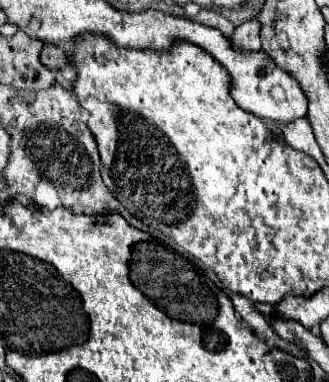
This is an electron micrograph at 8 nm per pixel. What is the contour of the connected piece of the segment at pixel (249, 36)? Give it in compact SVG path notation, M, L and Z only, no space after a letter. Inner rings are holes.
M247 20L241 26L235 28L231 40L235 40L237 48L243 50L261 50L261 40L259 40L259 32L261 32L261 24L259 20Z

